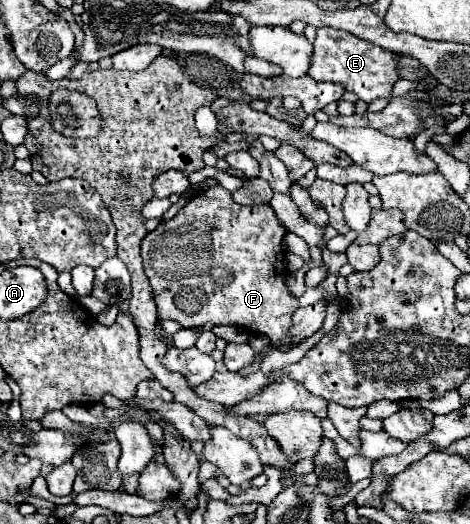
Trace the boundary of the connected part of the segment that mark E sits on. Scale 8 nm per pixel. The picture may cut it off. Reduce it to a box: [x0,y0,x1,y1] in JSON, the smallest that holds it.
[308,27,400,103]

